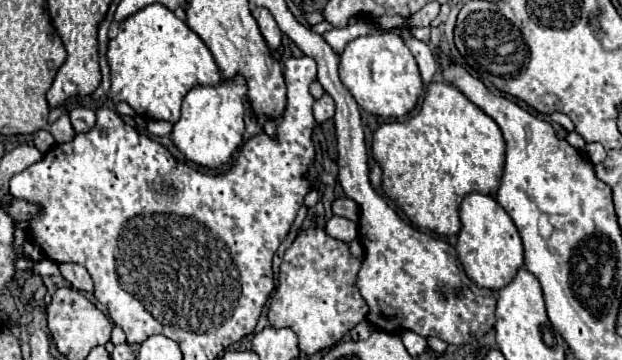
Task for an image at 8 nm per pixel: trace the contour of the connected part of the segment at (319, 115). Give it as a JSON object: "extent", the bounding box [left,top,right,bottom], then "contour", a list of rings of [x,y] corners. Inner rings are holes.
{"extent":[314,93,334,123],"contour":[[[324,93],[324,97],[314,103],[314,119],[318,123],[324,123],[326,119],[332,119],[332,117],[334,117],[334,101],[330,95]]]}

